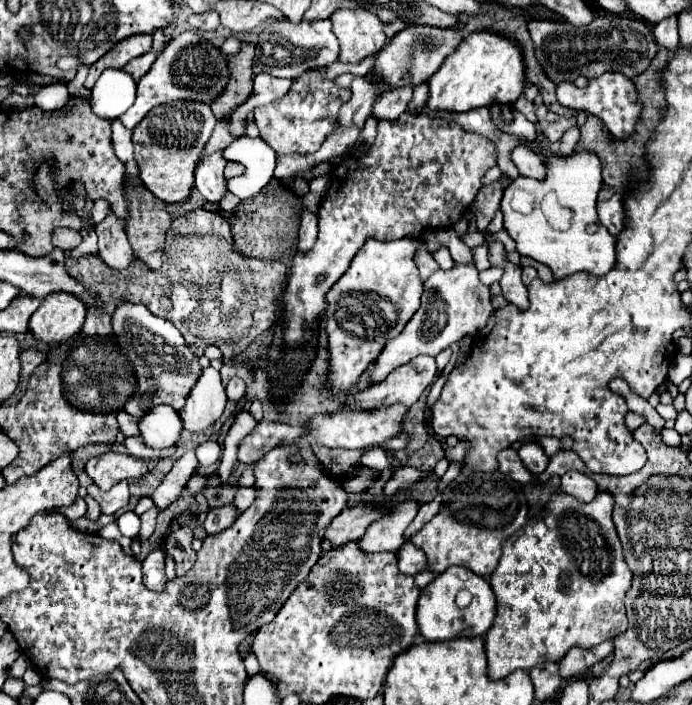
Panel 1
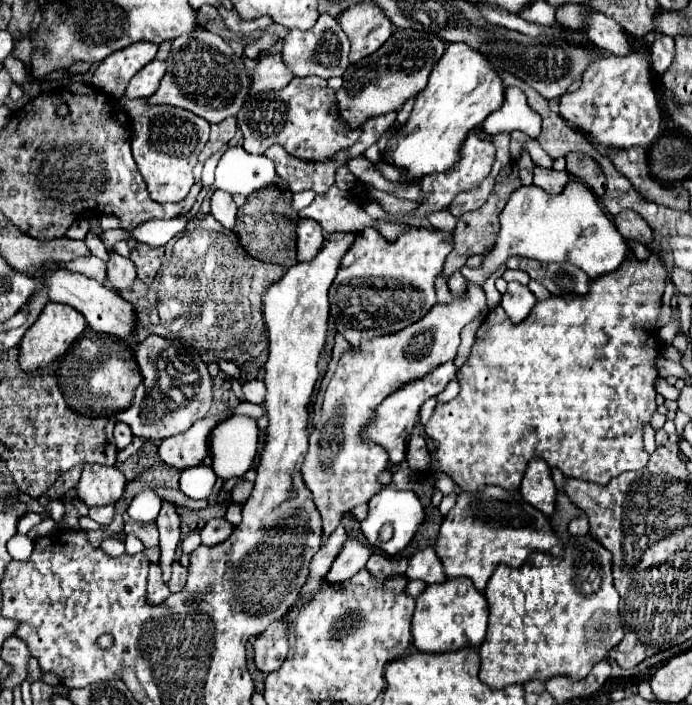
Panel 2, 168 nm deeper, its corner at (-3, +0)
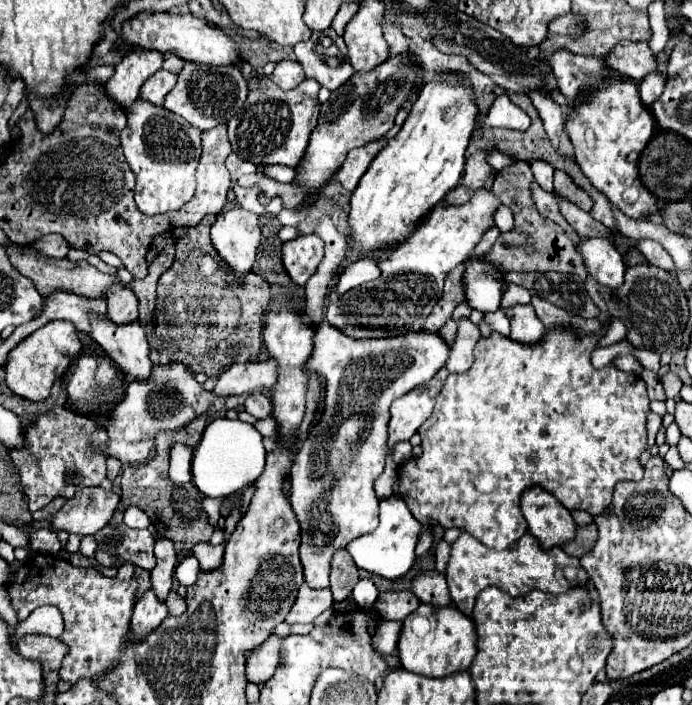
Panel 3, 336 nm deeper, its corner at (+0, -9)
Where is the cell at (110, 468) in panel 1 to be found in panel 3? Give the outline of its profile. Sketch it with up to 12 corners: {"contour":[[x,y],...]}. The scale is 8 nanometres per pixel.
{"contour":[[80,488],[52,518],[52,528],[80,536],[110,522],[120,496]]}

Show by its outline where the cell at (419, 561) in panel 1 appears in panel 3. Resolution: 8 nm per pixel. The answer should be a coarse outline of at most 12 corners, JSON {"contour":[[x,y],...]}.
{"contour":[[426,570],[412,580],[412,592],[438,608],[452,602],[446,576]]}

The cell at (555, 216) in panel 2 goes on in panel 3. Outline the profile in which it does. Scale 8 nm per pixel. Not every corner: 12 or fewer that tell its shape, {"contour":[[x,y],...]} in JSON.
{"contour":[[604,236],[580,238],[576,250],[594,280],[624,282],[624,258]]}

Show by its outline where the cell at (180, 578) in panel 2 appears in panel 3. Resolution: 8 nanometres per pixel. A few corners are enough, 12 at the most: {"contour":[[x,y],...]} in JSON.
{"contour":[[176,590],[166,598],[168,612],[180,616],[186,610],[184,598]]}

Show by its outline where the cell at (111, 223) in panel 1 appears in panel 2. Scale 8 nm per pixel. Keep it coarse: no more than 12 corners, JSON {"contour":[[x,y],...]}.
{"contour":[[109,253],[107,279],[115,291],[125,291],[137,279],[131,259]]}

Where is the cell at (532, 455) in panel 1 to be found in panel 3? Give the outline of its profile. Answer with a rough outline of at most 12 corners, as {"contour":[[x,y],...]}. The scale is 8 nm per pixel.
{"contour":[[542,486],[520,510],[542,548],[574,538],[570,512]]}

